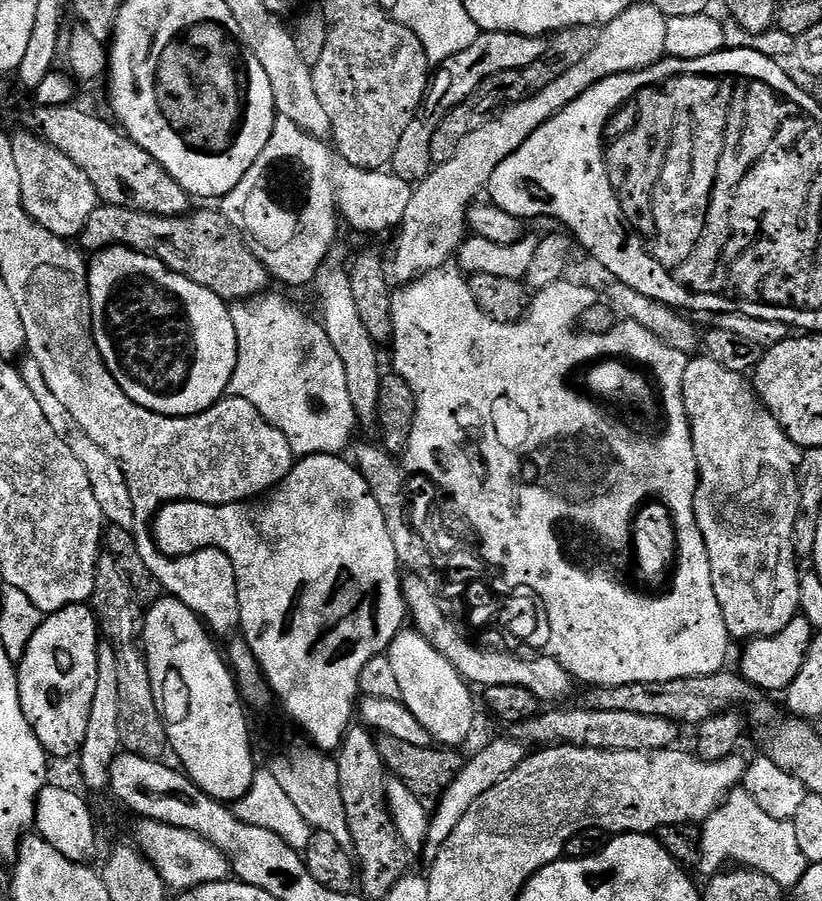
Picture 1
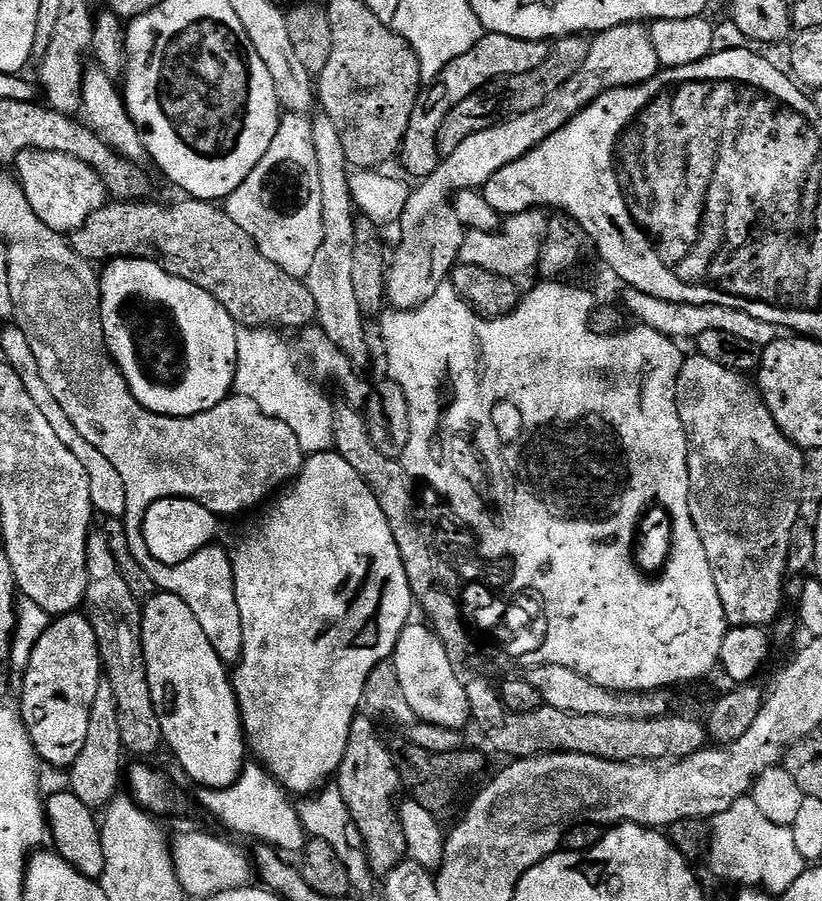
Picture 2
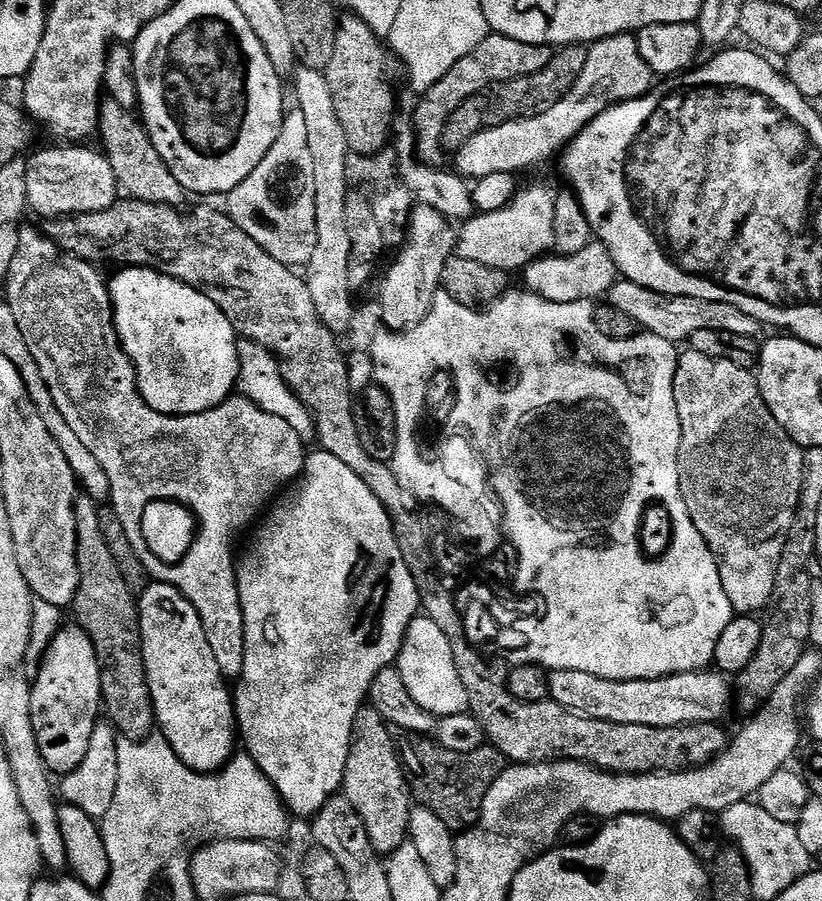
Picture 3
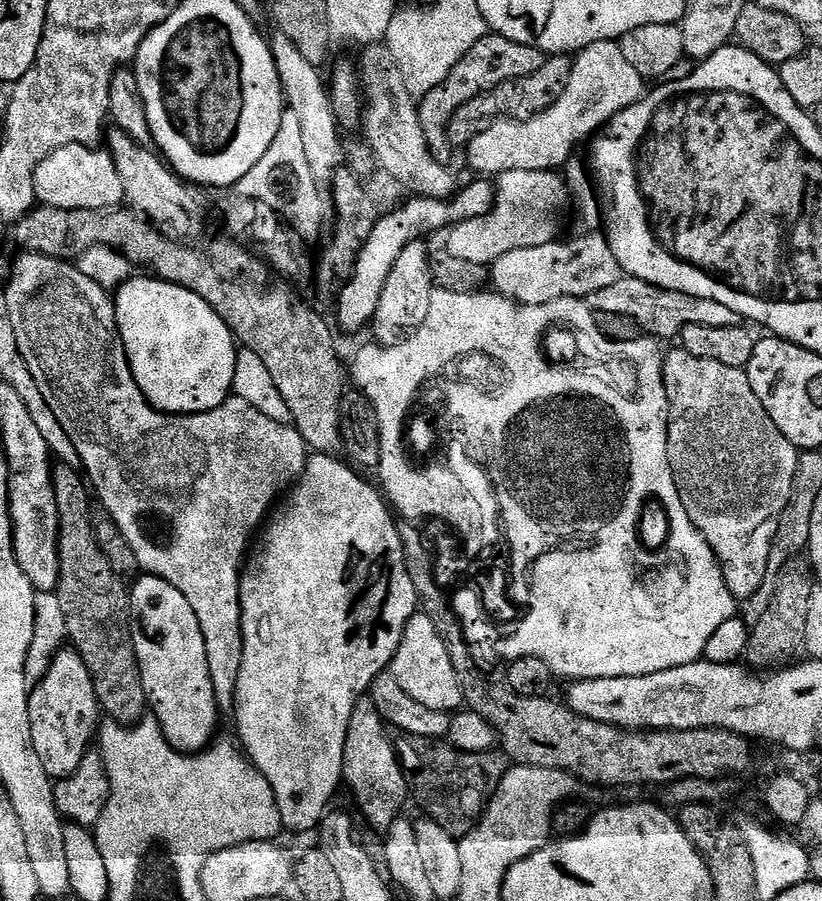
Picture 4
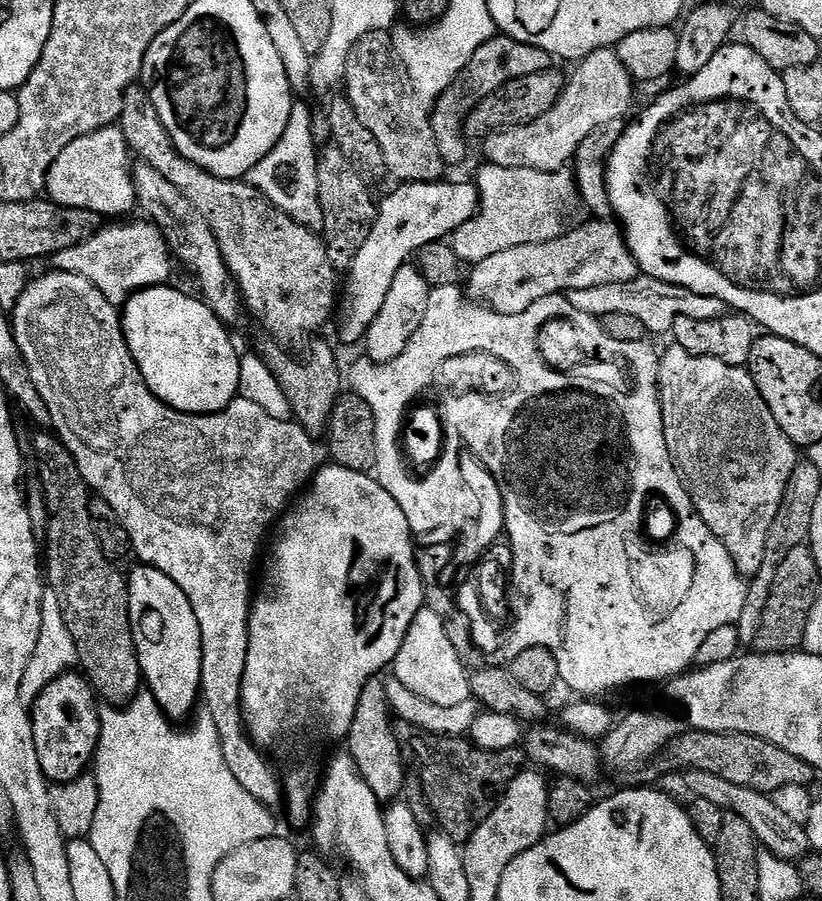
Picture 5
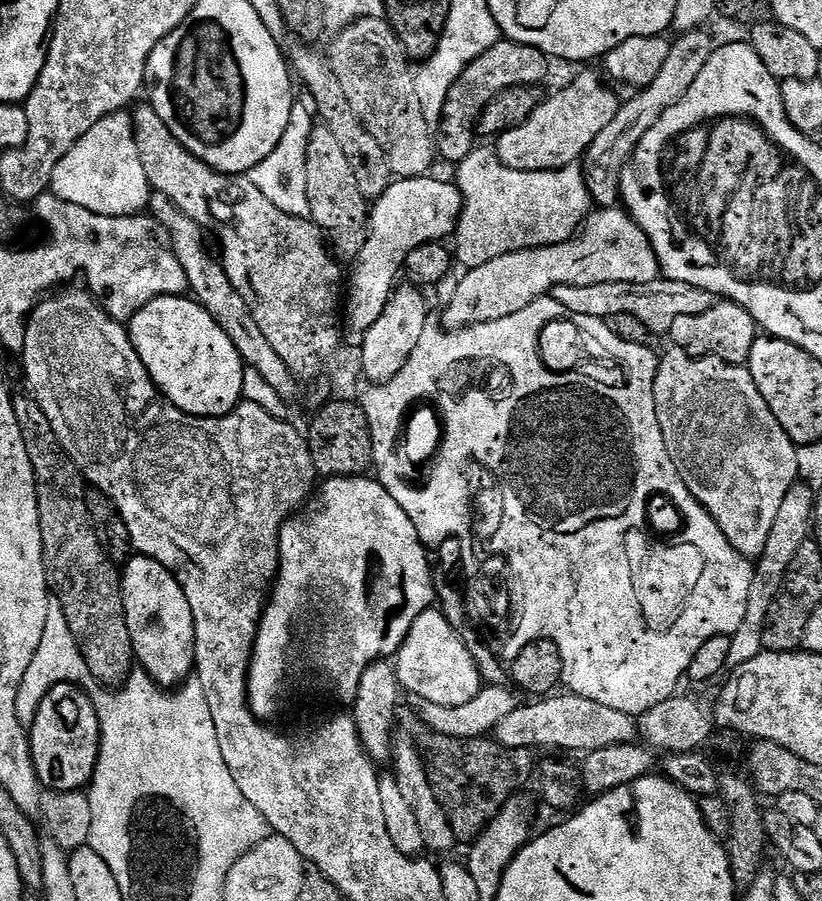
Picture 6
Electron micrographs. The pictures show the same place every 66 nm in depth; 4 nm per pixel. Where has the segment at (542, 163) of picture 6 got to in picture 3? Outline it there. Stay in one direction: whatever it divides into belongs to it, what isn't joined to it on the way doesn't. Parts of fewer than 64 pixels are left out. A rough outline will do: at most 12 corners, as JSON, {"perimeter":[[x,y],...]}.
{"perimeter":[[636,36],[588,48],[572,89],[537,116],[474,134],[465,178],[520,173],[567,146],[597,112],[644,96]]}

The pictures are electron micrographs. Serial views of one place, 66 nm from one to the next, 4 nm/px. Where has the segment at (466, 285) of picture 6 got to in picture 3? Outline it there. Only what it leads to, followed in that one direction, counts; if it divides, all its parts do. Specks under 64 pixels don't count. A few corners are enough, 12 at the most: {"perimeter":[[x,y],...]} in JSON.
{"perimeter":[[599,242],[545,254],[525,289],[554,302],[599,301],[618,279]]}

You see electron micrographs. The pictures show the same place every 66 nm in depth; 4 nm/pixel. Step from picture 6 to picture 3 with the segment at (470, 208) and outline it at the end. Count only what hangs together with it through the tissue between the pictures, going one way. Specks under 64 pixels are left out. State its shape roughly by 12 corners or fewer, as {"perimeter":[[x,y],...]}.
{"perimeter":[[536,184],[463,221],[455,255],[519,273],[553,251]]}

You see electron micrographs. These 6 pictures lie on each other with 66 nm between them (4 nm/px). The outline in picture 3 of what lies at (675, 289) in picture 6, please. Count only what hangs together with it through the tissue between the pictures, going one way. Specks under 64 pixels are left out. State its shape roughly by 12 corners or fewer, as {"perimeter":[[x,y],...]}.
{"perimeter":[[623,278],[606,303],[675,345],[698,330],[759,337],[726,302],[658,294]]}

